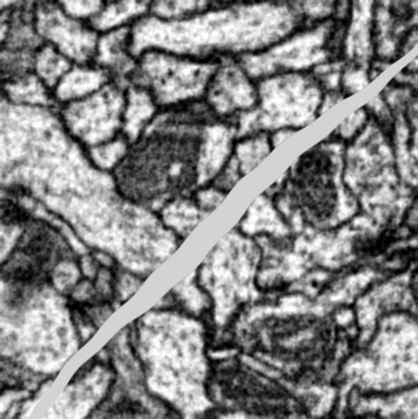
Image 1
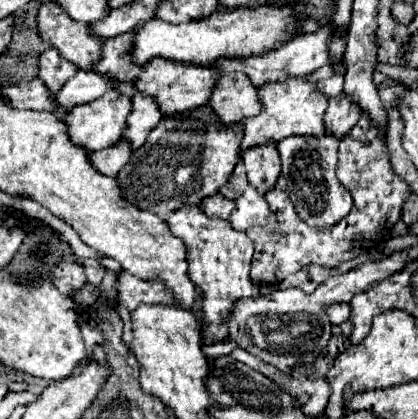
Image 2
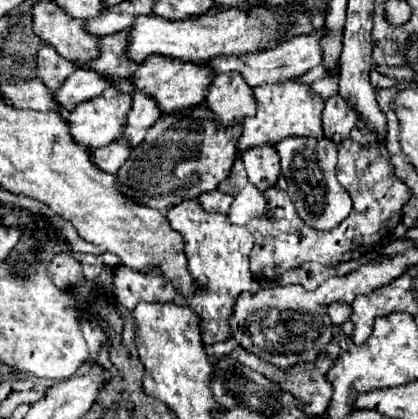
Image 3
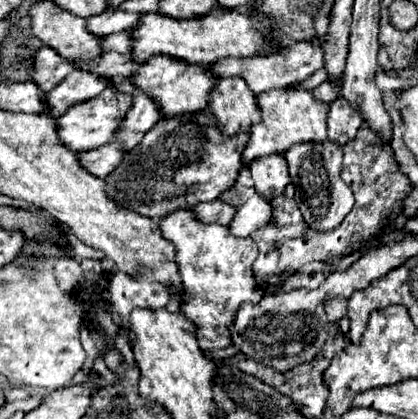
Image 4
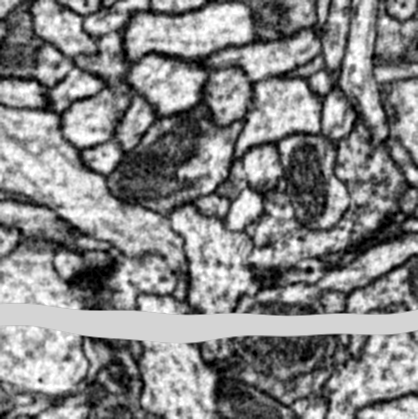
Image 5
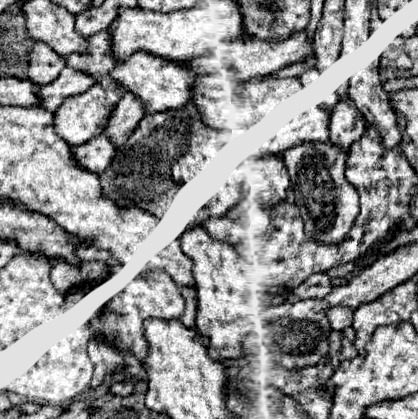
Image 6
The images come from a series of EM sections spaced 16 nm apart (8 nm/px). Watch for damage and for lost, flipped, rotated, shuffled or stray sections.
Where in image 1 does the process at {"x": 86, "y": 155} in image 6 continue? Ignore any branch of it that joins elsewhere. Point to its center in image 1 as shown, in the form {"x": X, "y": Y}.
{"x": 105, "y": 157}

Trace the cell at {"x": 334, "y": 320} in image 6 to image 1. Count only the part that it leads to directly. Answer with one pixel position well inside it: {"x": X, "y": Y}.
{"x": 343, "y": 316}

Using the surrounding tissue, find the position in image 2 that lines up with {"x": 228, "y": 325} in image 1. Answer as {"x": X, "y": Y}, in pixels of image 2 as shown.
{"x": 221, "y": 319}

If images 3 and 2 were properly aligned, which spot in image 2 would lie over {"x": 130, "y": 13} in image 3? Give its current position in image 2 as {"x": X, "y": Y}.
{"x": 131, "y": 17}

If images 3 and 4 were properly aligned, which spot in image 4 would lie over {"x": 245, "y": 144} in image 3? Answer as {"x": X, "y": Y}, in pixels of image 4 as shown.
{"x": 252, "y": 152}

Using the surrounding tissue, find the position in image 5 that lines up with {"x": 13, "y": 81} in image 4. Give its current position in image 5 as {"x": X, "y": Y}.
{"x": 17, "y": 77}

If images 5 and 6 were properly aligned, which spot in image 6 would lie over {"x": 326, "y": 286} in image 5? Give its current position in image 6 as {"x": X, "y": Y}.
{"x": 334, "y": 301}

